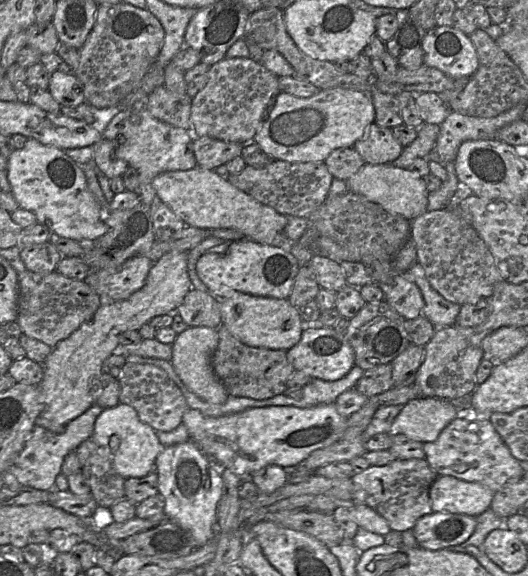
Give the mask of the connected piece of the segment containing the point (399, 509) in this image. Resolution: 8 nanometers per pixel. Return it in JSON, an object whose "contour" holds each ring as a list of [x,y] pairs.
{"contour":[[[395,459],[385,466],[369,466],[353,475],[352,504],[363,504],[374,509],[389,525],[390,530],[412,530],[416,522],[432,512],[429,499],[430,486],[438,475],[426,459]]]}

